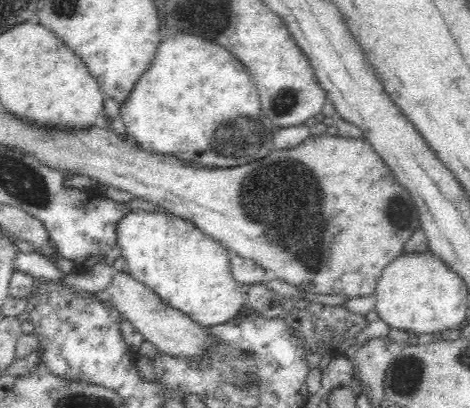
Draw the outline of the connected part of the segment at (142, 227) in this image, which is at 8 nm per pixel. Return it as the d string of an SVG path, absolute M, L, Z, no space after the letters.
M132 211L117 228L121 256L138 280L147 284L168 306L188 316L198 327L210 328L236 319L245 304L245 294L237 289L230 272L231 252L223 242L207 236L189 220L168 212Z

